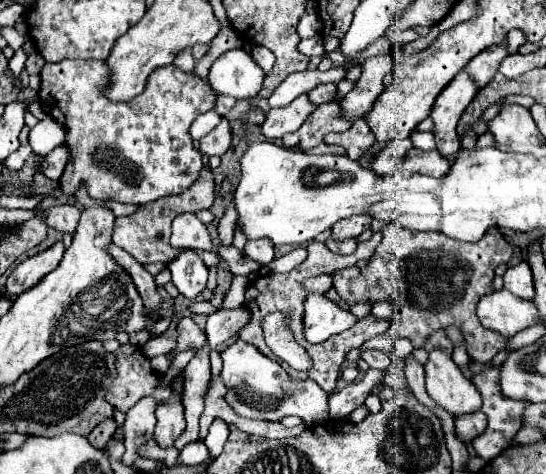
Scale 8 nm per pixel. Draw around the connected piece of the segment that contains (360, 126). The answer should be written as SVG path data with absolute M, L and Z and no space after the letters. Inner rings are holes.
M360 117L360 119L356 119L352 123L352 127L348 131L344 131L344 133L328 133L324 137L324 141L330 143L330 145L336 143L336 145L344 147L348 157L356 161L356 159L360 159L364 155L364 151L368 147L374 145L376 139L374 139L374 133L372 133L368 121L364 117Z

